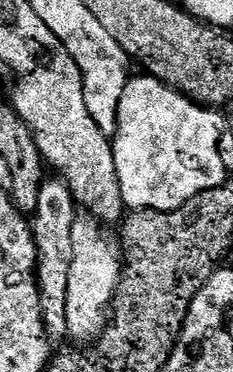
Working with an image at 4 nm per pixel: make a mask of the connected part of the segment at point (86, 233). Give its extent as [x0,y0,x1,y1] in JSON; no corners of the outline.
[66,214,122,342]

